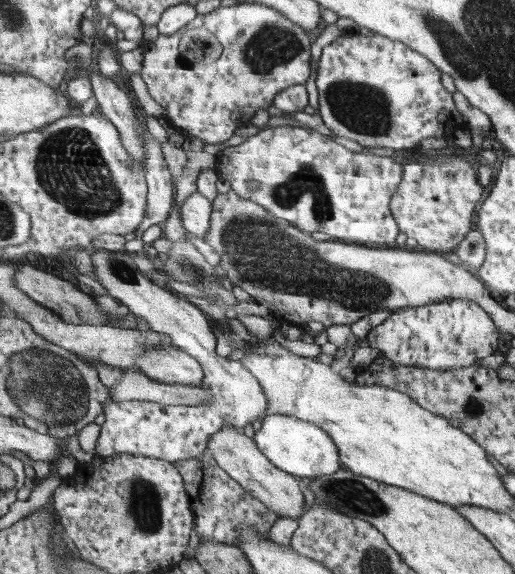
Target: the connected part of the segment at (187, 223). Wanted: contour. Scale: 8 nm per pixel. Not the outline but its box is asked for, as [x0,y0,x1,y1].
[181,191,213,239]

